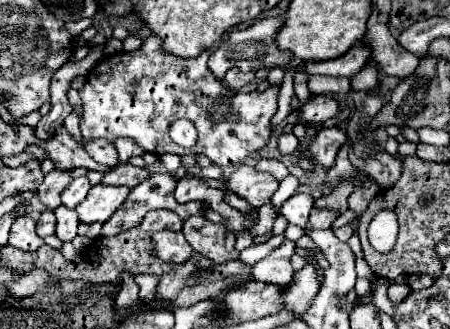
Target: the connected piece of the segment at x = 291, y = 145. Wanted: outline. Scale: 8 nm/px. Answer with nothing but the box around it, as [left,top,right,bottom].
[278,133,298,155]

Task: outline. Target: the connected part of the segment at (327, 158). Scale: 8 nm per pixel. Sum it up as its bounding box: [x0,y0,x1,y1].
[309,128,347,168]

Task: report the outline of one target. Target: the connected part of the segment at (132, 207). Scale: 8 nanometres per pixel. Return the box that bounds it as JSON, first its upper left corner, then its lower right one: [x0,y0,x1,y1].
[101,174,201,236]

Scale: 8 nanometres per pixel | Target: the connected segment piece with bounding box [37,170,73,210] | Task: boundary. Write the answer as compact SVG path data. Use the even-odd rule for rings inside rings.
M53 170L45 176L45 180L41 182L41 186L37 188L37 196L39 200L49 208L55 210L61 204L61 192L65 190L65 186L71 182L71 172L61 172L61 170Z

